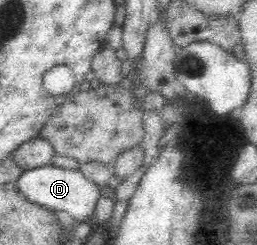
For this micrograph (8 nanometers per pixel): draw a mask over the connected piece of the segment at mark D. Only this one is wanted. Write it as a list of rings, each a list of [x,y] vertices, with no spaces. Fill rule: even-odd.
[[[48,164],[36,169],[23,171],[16,183],[17,190],[28,201],[41,205],[52,211],[64,211],[78,223],[90,219],[96,211],[96,203],[100,199],[99,185],[86,178],[80,171],[71,168],[60,168]]]

